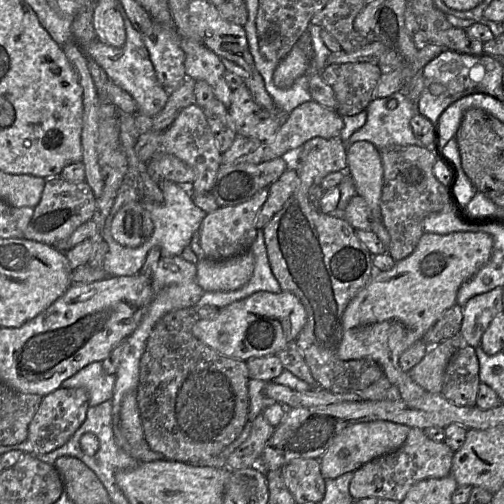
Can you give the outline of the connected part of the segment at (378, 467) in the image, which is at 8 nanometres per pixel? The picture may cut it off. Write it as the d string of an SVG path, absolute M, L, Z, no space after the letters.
M410 428L404 443L395 451L377 457L353 472L349 492L354 500L376 497L401 502L417 482L450 474L454 451L444 441L429 439L423 429Z

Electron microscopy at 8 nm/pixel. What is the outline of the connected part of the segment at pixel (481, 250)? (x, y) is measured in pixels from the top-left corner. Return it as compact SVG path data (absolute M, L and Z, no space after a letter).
M461 231L444 235L424 232L414 251L396 262L390 270L375 271L373 267L373 277L344 310L337 357L344 361L371 359L379 364L391 384L398 387L402 400L420 398L425 390L400 368L399 358L406 349L422 339L443 312L457 304L456 295L460 286L490 259L492 248L493 239L485 232Z

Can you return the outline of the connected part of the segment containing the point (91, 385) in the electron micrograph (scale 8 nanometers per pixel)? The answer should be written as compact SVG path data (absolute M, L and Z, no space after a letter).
M92 362L63 381L64 388L83 387L89 392L90 406L111 400L116 377L104 372L102 362Z

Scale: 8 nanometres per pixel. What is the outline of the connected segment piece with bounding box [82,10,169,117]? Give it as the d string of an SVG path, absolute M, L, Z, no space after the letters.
M120 10L126 31L123 47L113 47L98 39L82 49L87 59L95 61L117 86L128 92L136 101L138 113L155 116L162 111L169 97L169 92L159 83L149 52L144 44L143 35L136 30L127 16Z

